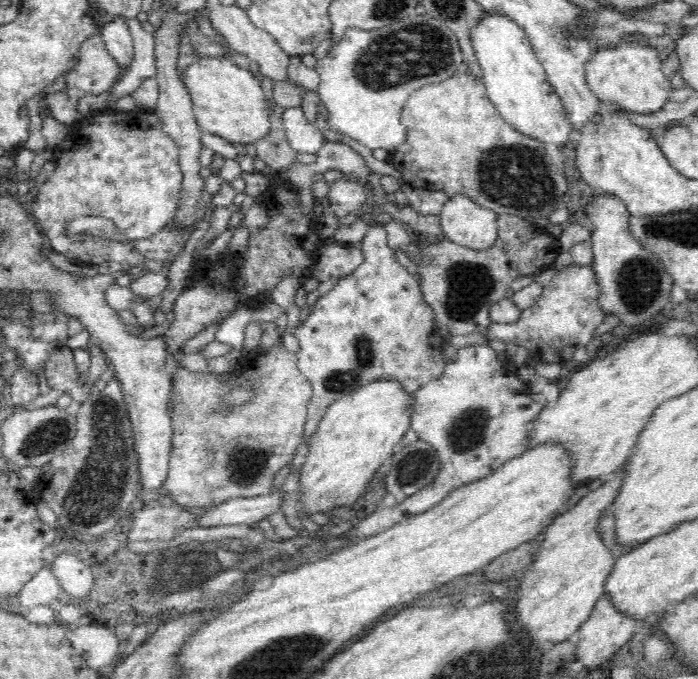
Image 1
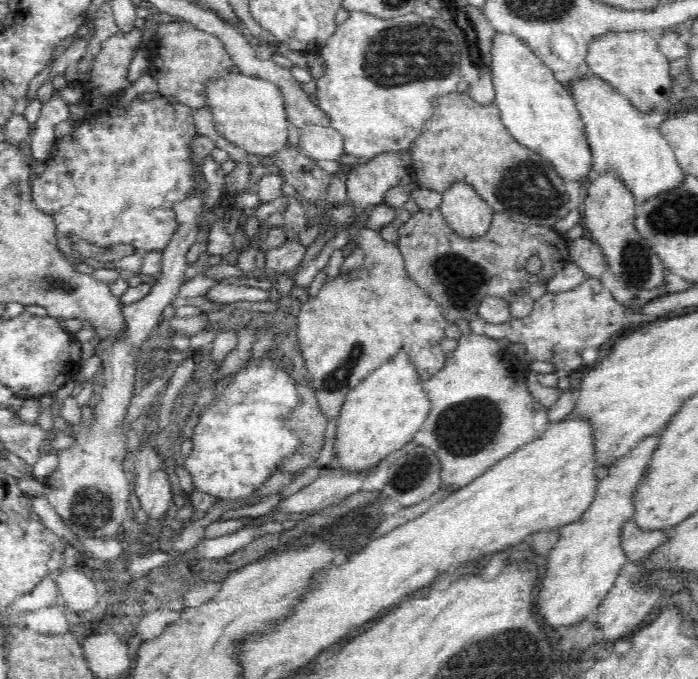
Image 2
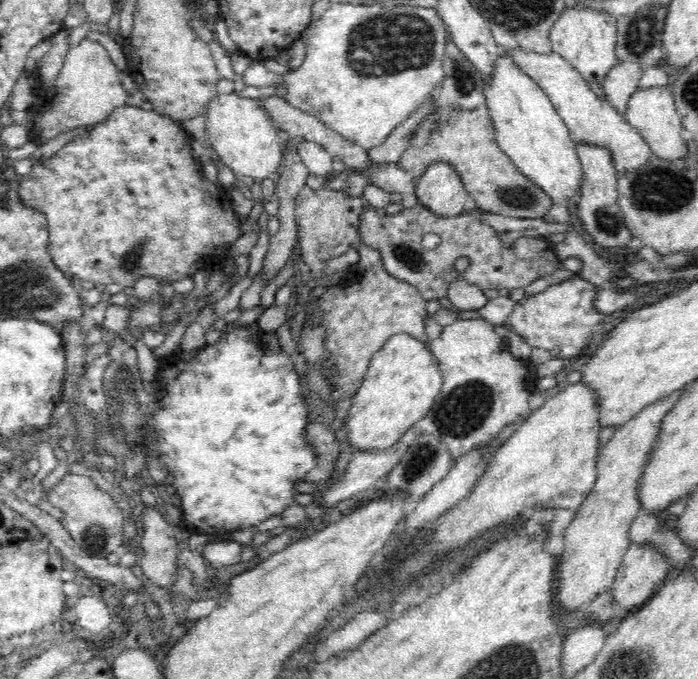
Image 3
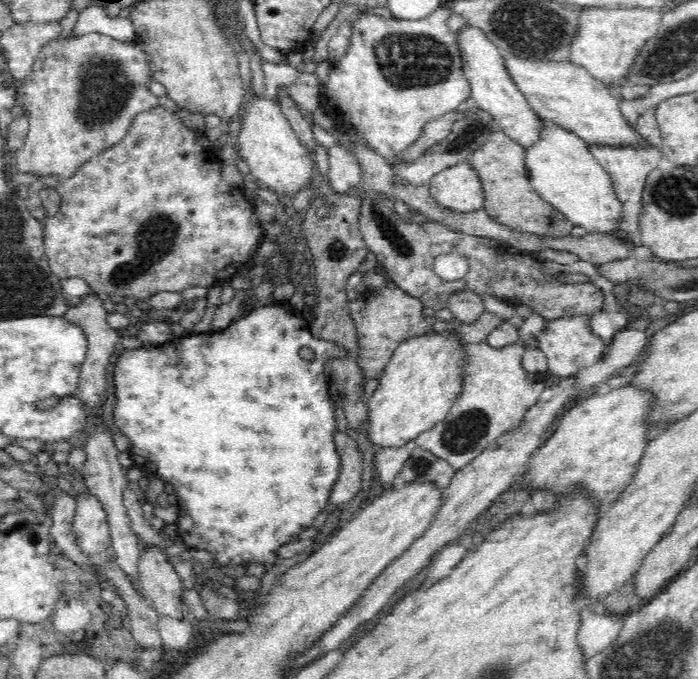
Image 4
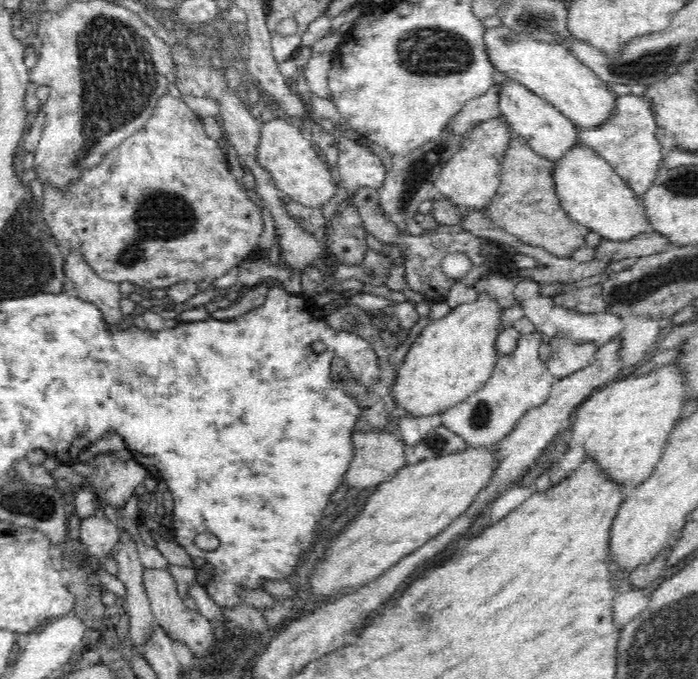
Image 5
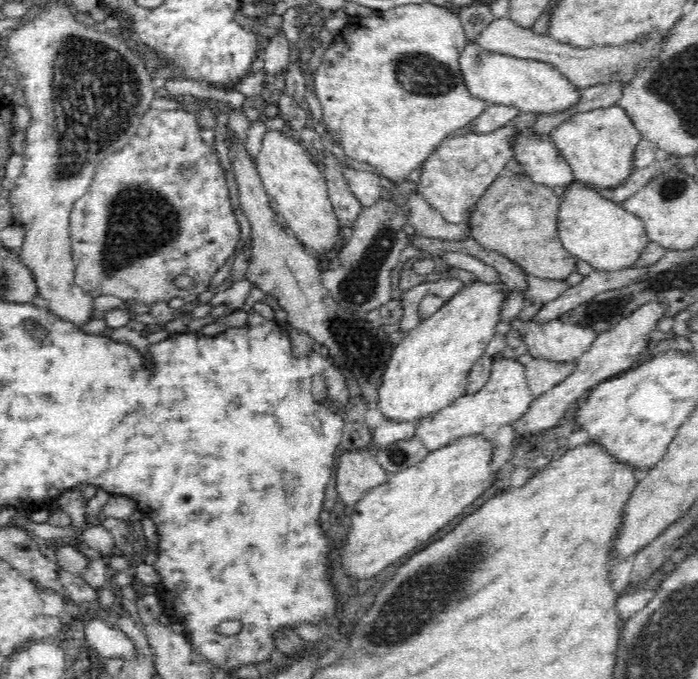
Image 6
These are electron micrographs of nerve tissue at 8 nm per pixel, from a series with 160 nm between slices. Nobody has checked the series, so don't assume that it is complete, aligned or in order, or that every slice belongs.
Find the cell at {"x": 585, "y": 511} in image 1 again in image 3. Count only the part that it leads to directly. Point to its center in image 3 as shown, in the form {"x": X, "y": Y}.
{"x": 594, "y": 545}

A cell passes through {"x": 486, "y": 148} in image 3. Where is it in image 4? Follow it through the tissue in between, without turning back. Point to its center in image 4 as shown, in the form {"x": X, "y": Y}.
{"x": 511, "y": 201}

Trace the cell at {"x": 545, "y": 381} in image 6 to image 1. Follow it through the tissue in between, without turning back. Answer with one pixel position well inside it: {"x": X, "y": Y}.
{"x": 566, "y": 315}

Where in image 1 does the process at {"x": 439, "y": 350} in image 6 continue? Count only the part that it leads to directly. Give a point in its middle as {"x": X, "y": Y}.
{"x": 359, "y": 432}

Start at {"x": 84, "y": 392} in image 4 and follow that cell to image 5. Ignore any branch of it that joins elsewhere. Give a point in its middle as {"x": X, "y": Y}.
{"x": 104, "y": 295}

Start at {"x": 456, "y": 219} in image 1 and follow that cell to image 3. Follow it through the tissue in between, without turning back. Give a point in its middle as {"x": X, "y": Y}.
{"x": 439, "y": 189}

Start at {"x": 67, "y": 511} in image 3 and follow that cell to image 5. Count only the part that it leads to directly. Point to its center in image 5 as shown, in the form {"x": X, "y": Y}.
{"x": 99, "y": 536}

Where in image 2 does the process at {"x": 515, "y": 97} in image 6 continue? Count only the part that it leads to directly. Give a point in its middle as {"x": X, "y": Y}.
{"x": 620, "y": 142}

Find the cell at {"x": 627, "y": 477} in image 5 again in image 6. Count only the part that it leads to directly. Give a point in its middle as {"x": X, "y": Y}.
{"x": 634, "y": 415}

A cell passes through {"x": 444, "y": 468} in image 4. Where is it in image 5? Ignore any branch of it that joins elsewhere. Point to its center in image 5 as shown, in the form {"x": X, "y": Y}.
{"x": 439, "y": 441}

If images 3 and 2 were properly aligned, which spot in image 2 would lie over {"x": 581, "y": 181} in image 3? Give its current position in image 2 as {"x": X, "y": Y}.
{"x": 605, "y": 188}

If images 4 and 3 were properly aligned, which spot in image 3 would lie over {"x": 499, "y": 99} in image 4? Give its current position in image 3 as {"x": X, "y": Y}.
{"x": 486, "y": 77}

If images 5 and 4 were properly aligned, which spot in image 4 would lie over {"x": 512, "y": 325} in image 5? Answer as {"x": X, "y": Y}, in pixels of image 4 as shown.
{"x": 504, "y": 329}

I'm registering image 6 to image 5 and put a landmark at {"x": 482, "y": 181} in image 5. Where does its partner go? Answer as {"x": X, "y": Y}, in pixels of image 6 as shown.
{"x": 465, "y": 200}

